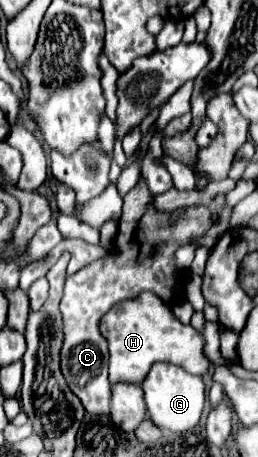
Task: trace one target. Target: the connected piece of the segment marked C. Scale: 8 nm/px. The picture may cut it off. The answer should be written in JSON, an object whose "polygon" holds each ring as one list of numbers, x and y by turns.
{"polygon":[[140,177,136,187,124,195,122,217,112,251,66,279,66,295,60,303,64,317,64,345,60,351,62,373,88,413,104,415,110,411,112,385,108,381,108,343,100,333,100,319,120,301,134,299,142,291,152,291,170,307,182,289,182,275,176,267,174,253,192,239,208,233,212,225,212,211,208,207,186,207,184,213,172,221,170,213,162,213,154,207,154,195,150,193,146,179]]}

